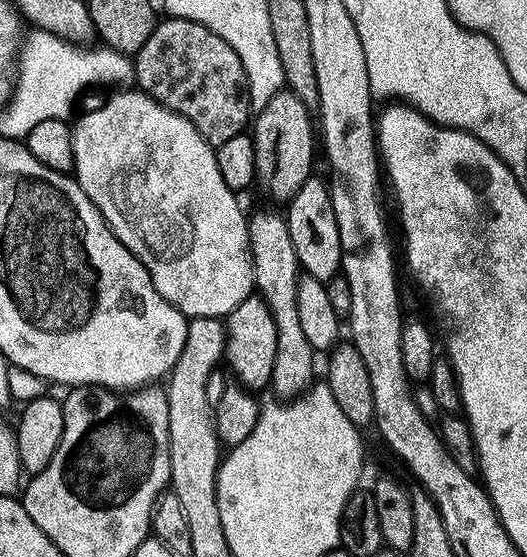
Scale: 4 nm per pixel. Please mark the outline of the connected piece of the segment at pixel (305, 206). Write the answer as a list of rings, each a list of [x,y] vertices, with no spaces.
[[[318,175],[307,178],[286,206],[285,220],[289,227],[289,239],[293,239],[293,251],[297,251],[300,270],[308,277],[316,277],[321,282],[329,282],[340,276],[343,256],[341,255],[341,235],[337,235],[337,215],[333,215],[333,203],[329,185]]]

